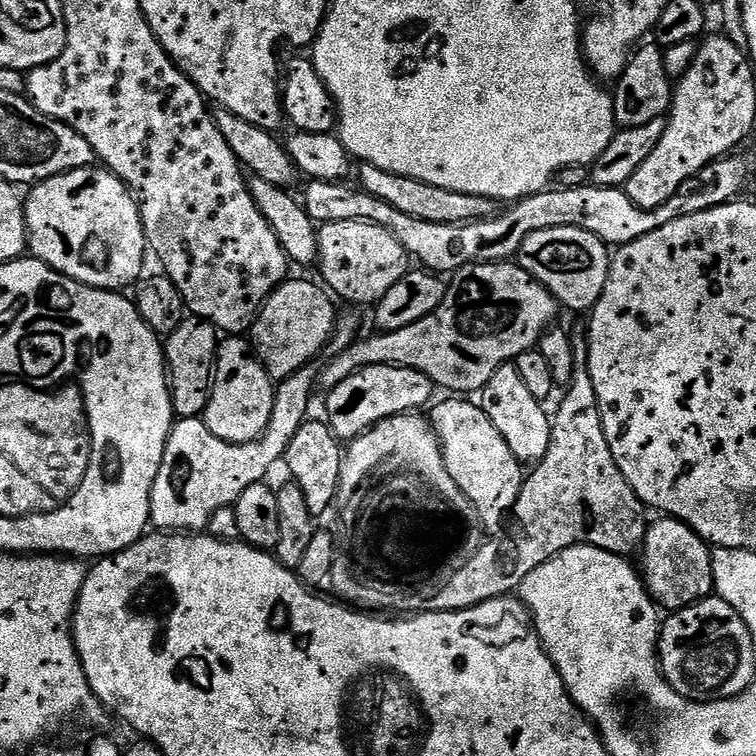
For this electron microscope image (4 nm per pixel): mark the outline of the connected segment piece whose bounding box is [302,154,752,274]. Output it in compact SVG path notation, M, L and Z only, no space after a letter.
M729 154L722 160L707 164L705 168L698 170L698 174L686 178L686 182L682 182L682 186L678 186L676 193L657 208L634 206L634 202L630 202L630 198L624 193L623 188L599 188L597 184L591 182L573 188L549 187L547 190L528 196L524 200L515 201L511 206L505 207L508 208L505 212L504 209L497 211L496 215L490 217L489 220L475 220L473 224L435 224L434 222L422 222L418 218L409 218L406 214L402 214L402 210L394 210L394 206L374 198L374 194L364 191L363 188L359 186L351 188L351 183L348 182L314 180L305 183L302 203L305 210L308 211L308 217L315 220L317 225L329 224L330 222L350 222L351 220L377 224L390 230L390 234L394 234L394 238L398 238L398 242L402 242L402 246L408 251L409 257L416 259L417 256L424 263L421 265L425 269L436 274L445 274L444 272L452 274L455 273L456 269L465 268L468 264L504 262L515 257L519 253L522 242L526 242L526 238L538 230L581 228L594 234L603 244L619 246L634 242L638 238L666 226L666 222L674 222L678 218L690 218L690 214L698 214L702 210L710 210L735 201L743 193L740 191L747 186L748 179L752 176L751 158L736 155L740 154Z

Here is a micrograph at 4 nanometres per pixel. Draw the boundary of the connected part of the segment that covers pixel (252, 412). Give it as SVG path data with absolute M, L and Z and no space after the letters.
M228 338L219 345L216 371L212 378L212 393L202 417L210 431L231 444L257 440L270 422L274 410L276 389L268 371L261 364L247 339Z

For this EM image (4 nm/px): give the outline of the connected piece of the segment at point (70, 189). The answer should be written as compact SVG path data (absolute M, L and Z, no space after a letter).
M103 166L76 168L73 172L39 181L29 192L32 193L24 200L24 217L28 227L28 246L35 259L91 288L128 290L141 279L145 271L146 241L140 205L137 197L114 173Z

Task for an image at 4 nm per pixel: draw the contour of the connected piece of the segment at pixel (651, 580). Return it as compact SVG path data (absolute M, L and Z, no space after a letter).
M672 517L658 519L649 525L640 554L645 588L661 609L680 611L699 600L707 599L715 591L714 554L708 542L701 539L688 524Z

